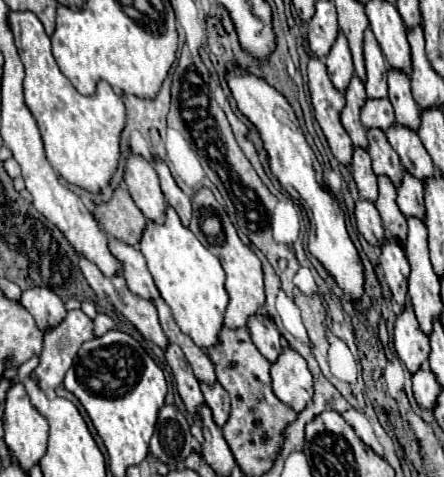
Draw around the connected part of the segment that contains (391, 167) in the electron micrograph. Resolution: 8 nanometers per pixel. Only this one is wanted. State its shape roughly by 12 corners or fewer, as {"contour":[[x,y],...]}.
{"contour":[[369,129],[369,155],[375,175],[385,175],[395,187],[403,165],[385,133]]}

